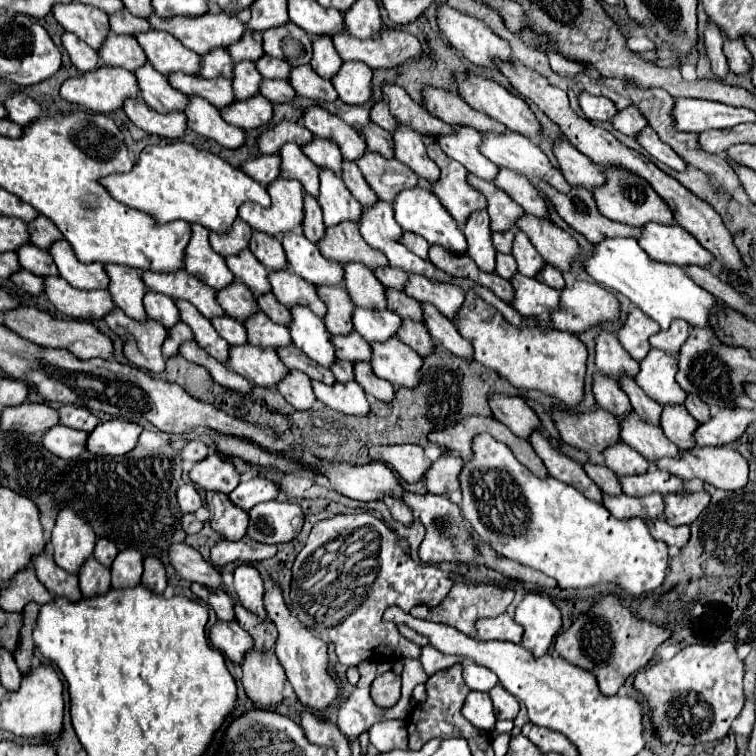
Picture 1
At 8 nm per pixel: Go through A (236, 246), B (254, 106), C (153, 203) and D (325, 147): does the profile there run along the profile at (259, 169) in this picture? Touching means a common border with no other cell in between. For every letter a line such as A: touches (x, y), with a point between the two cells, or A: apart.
A: apart
B: apart
C: touches (251, 177)
D: apart

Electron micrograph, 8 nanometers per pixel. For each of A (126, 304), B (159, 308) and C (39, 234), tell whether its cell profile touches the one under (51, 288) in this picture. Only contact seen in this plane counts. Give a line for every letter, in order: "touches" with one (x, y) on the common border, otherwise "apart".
A: touches (111, 298)
B: apart
C: apart

